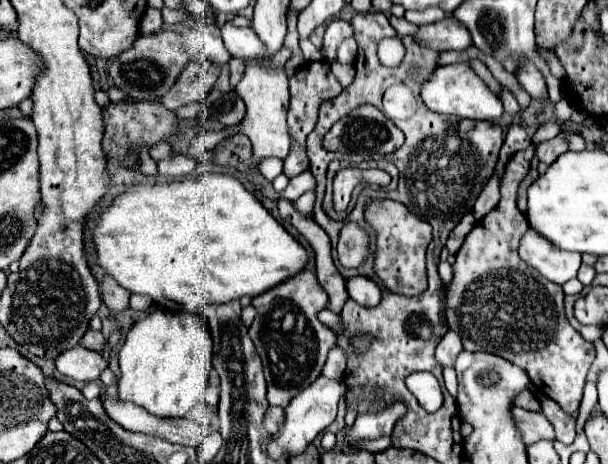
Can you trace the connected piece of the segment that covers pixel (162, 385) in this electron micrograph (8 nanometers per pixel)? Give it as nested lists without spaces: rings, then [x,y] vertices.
[[[154,310],[134,322],[120,350],[118,400],[134,402],[158,418],[186,418],[202,400],[212,358],[212,338],[196,314]]]

